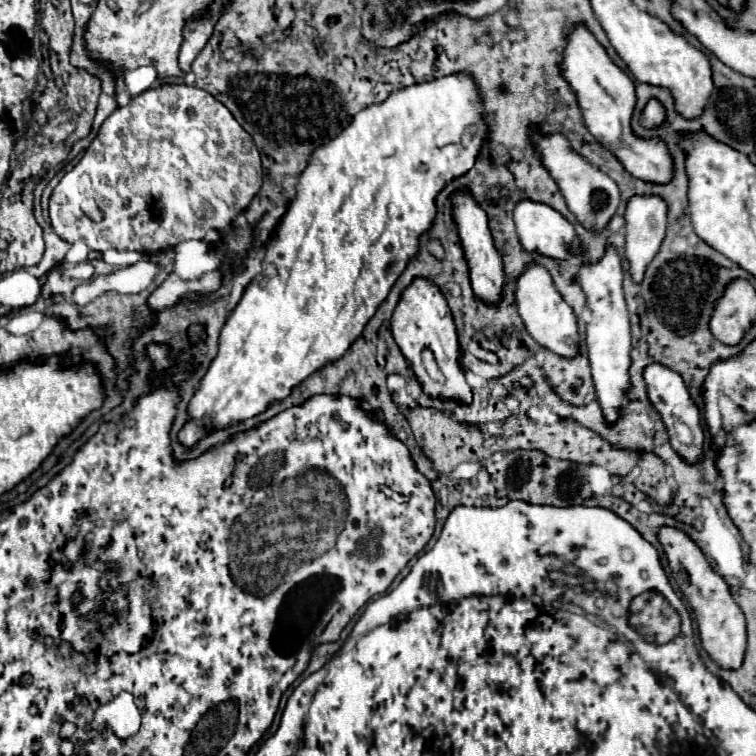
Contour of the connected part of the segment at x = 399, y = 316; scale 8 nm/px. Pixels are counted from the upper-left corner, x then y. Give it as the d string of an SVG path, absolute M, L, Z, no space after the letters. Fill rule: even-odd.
M416 278L402 294L394 314L392 314L392 336L396 340L396 344L400 346L404 358L408 360L408 366L414 370L424 394L428 394L430 398L440 398L440 400L454 400L460 404L472 404L472 388L466 382L466 372L460 364L462 360L462 350L460 350L460 340L458 340L458 332L456 332L456 324L452 320L450 308L442 296L442 292L424 278ZM428 348L434 354L434 360L438 364L438 368L444 374L444 380L432 380L424 366L422 366L422 350Z

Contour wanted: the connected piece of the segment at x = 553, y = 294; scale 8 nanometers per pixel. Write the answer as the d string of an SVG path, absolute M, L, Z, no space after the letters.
M532 264L526 268L526 272L518 280L516 304L518 304L518 312L524 320L528 334L542 348L546 348L546 350L550 350L562 358L574 358L578 354L580 334L578 334L576 314L570 308L570 304L566 304L566 300L560 296L560 292L554 288L554 282L552 282L546 268L542 268L538 264Z

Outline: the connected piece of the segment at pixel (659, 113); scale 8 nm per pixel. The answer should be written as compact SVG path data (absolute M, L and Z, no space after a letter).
M650 100L646 104L646 108L642 110L642 124L648 126L648 128L654 128L654 126L660 126L664 122L664 108L660 102L656 100Z

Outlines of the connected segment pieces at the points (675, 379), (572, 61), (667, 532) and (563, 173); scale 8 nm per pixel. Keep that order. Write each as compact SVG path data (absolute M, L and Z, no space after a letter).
M652 364L644 370L644 380L648 384L648 396L650 402L654 404L654 408L660 412L662 422L668 430L670 436L670 444L672 448L686 460L686 462L702 462L704 456L704 428L702 428L702 420L700 420L700 410L694 404L694 400L688 394L688 388L684 386L684 380L680 378L680 374L672 372L670 368L662 366L662 364Z
M576 26L576 30L568 38L568 44L564 48L562 74L578 96L582 118L590 134L604 148L608 148L634 178L652 184L668 184L674 174L674 158L668 144L662 138L642 138L634 134L630 126L636 106L634 82L624 70L612 64L606 50L584 26Z
M662 526L658 540L664 548L664 554L668 558L672 576L684 594L686 602L690 604L692 612L696 614L698 632L704 650L710 654L710 658L722 666L722 668L738 668L742 664L744 652L746 652L746 622L744 614L738 608L738 604L732 598L732 592L722 576L718 576L712 566L708 564L702 550L696 546L696 542L682 532L680 528Z
M530 132L530 136L534 140L534 146L540 148L542 156L544 156L544 166L548 168L550 176L558 182L560 190L564 192L566 204L574 212L578 222L596 234L602 232L604 228L608 228L612 216L616 214L616 210L620 206L620 190L618 190L616 182L610 176L606 176L604 172L600 172L598 168L594 168L586 158L576 154L570 148L570 142L562 134L536 136Z

